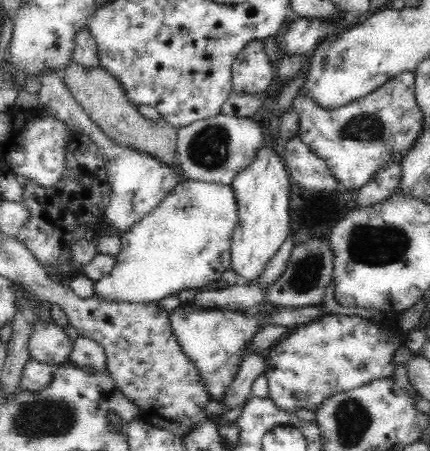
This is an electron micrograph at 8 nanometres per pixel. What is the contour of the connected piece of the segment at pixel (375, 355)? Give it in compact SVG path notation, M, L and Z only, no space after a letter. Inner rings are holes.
M325 314L308 324L294 327L289 336L270 346L266 354L267 366L264 374L268 384L267 397L285 413L296 415L298 410L316 412L329 396L348 392L379 377L393 378L396 363L392 359L396 350L399 349L398 341L396 341L398 334L400 337L403 336L402 332L392 331L386 326L354 314Z

